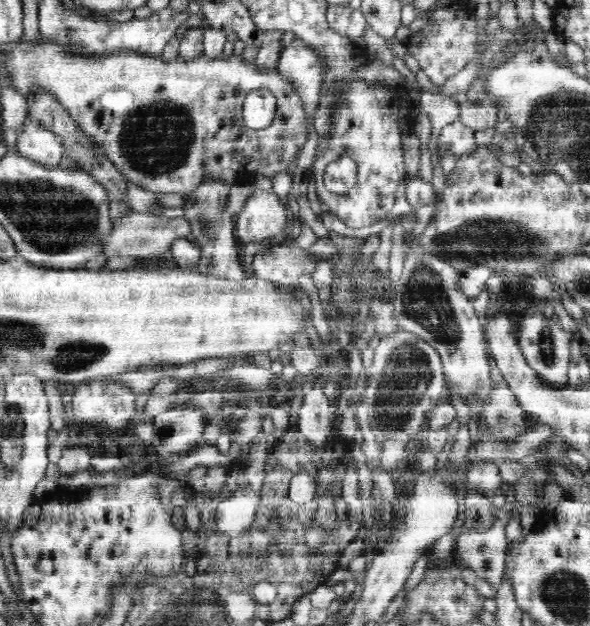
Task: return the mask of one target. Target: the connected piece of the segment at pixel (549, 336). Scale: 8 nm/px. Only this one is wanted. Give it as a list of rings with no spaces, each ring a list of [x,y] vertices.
[[[528,308],[526,316],[522,318],[518,326],[518,336],[520,336],[520,349],[524,352],[525,359],[528,360],[530,368],[538,370],[538,376],[554,389],[564,389],[568,384],[568,366],[570,366],[571,336],[568,331],[560,330],[558,324],[546,322],[540,316],[540,310]]]

